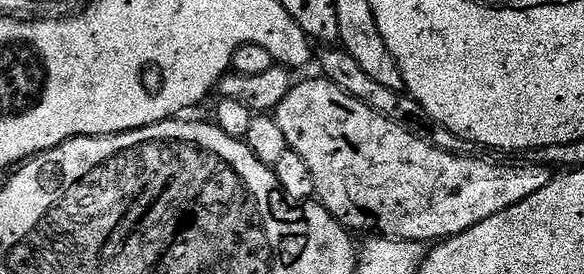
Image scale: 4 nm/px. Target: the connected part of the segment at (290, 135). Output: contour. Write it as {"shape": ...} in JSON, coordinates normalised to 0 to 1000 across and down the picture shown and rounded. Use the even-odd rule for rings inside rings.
{"shape":[[[541,277],[536,299],[509,296],[500,332],[474,380],[469,427],[483,496],[493,515],[495,547],[510,555],[524,591],[548,748],[603,847],[620,836],[625,810],[637,847],[661,869],[740,891],[798,847],[812,832],[812,818],[853,788],[853,774],[866,774],[866,759],[914,715],[914,701],[928,701],[949,646],[940,609],[916,588],[899,606],[861,606],[829,577],[800,577],[795,555],[753,547],[724,518],[692,460],[627,394],[627,380],[606,365],[586,336],[586,321],[548,277]]]}

